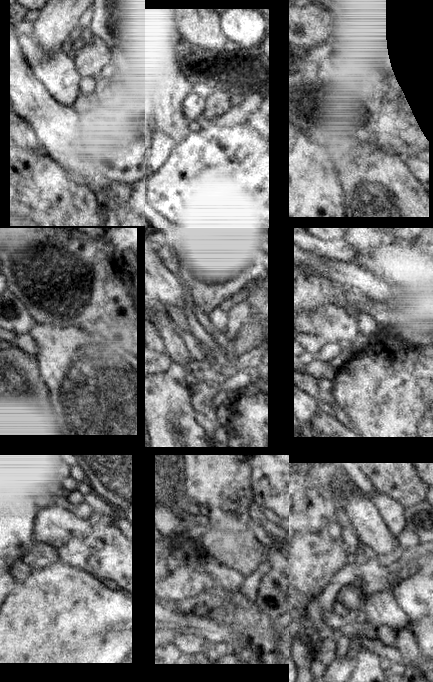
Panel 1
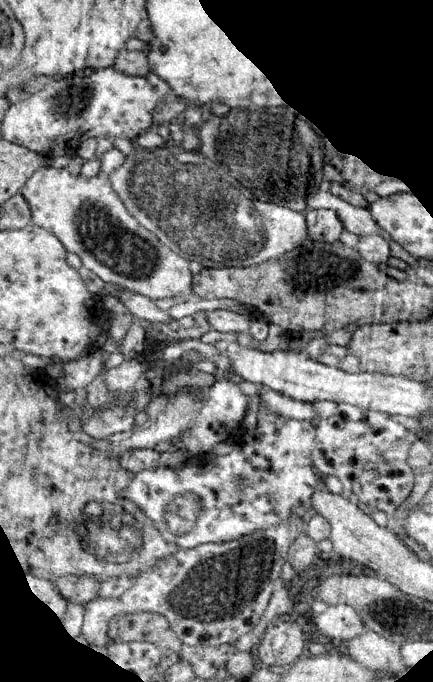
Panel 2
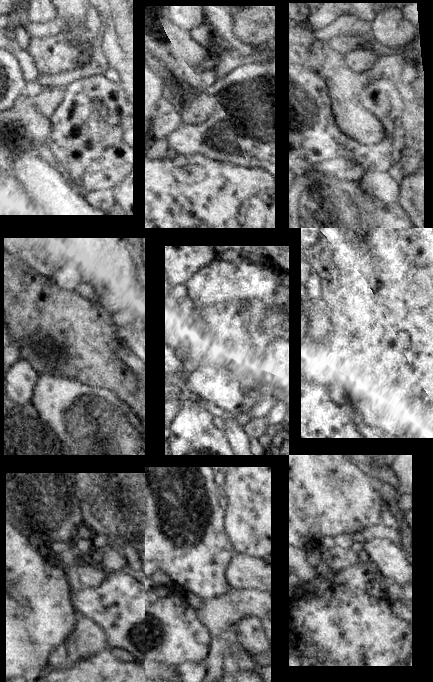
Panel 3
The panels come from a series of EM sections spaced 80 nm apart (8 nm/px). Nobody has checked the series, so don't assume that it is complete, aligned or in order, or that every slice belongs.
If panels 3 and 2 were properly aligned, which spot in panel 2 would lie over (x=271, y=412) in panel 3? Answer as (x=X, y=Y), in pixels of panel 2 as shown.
(x=120, y=343)

